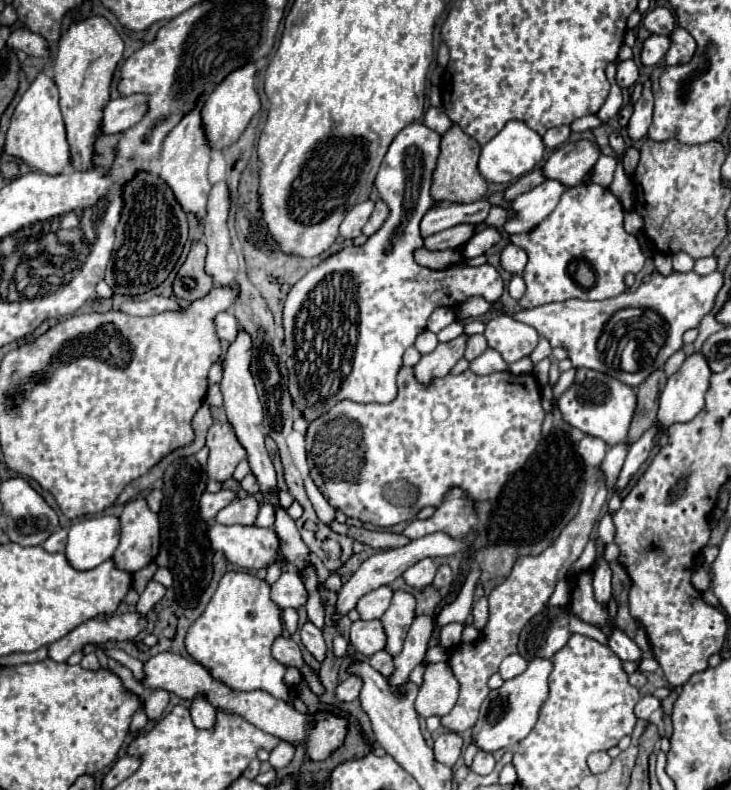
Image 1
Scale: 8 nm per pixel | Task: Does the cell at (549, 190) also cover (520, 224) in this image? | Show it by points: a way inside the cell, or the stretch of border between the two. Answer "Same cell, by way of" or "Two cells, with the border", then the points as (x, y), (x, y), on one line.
Same cell, by way of (544, 196)

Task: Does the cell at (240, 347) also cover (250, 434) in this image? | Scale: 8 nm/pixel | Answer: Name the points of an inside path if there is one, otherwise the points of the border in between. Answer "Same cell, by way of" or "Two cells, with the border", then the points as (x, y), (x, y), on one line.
Same cell, by way of (246, 384), (248, 405), (244, 431)

